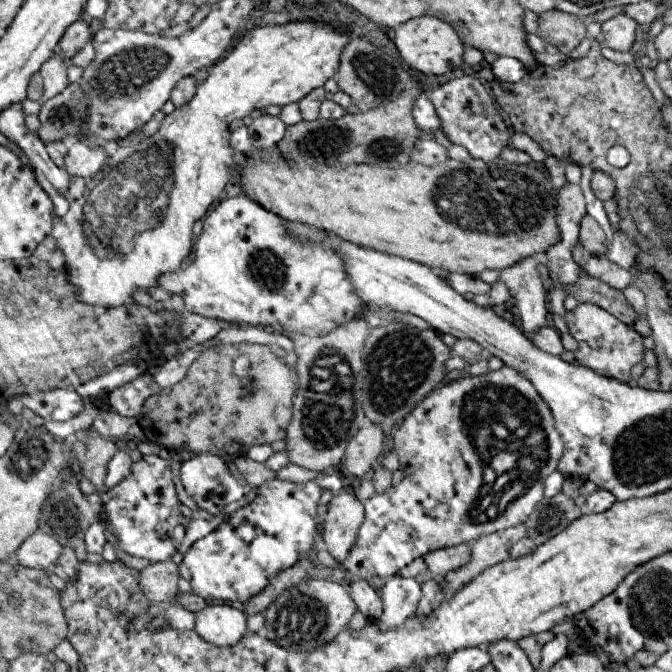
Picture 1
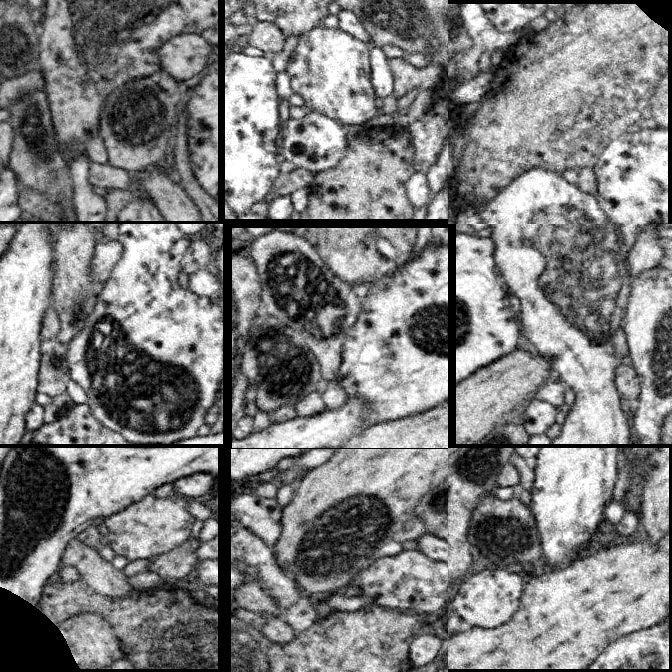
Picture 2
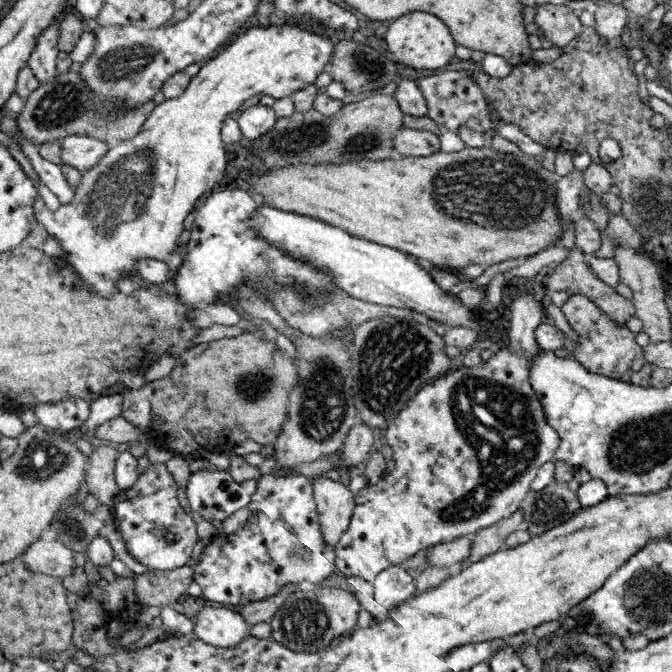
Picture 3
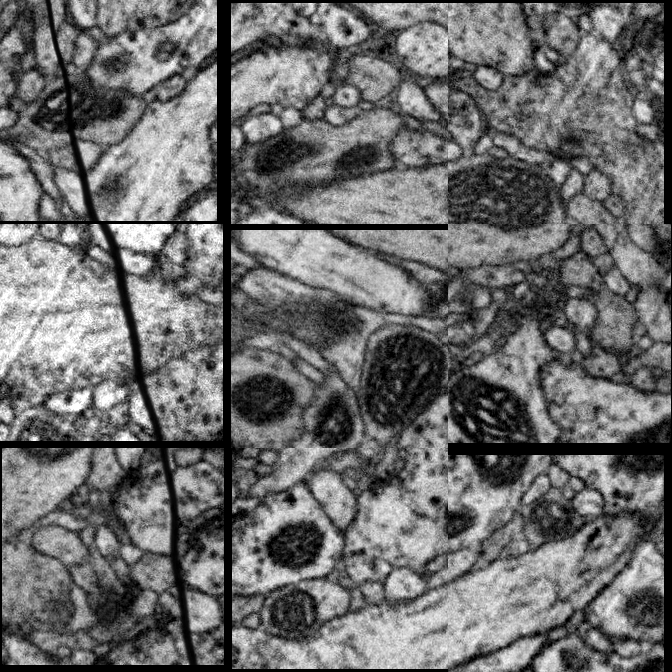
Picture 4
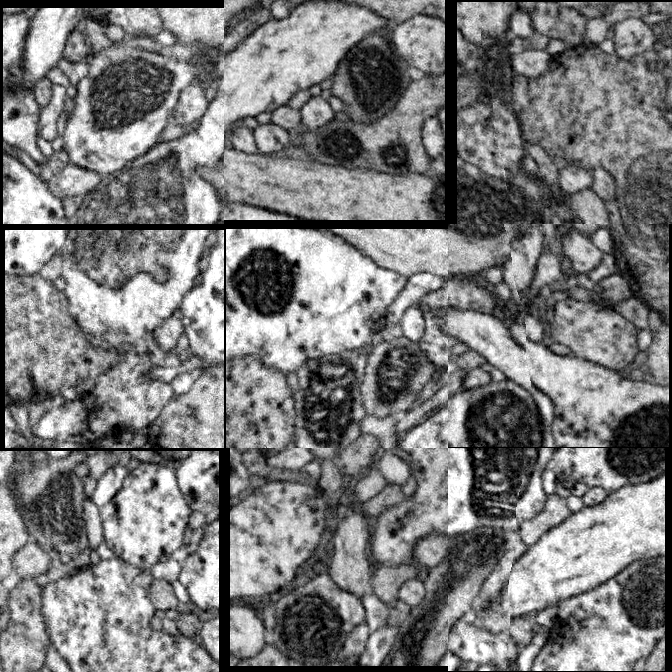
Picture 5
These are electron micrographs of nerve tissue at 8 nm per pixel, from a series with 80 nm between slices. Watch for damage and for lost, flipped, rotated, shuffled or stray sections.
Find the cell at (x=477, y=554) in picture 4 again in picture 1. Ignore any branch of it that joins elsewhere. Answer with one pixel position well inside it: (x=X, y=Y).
(x=438, y=562)

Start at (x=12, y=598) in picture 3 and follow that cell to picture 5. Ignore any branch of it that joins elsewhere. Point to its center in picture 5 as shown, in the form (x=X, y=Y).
(x=24, y=644)

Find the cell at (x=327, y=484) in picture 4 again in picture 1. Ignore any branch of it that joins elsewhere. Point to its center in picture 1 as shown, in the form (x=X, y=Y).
(x=344, y=515)

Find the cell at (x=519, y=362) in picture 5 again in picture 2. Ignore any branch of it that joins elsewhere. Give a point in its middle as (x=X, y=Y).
(x=58, y=479)

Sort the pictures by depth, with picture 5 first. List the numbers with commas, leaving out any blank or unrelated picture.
5, 2, 1, 3, 4

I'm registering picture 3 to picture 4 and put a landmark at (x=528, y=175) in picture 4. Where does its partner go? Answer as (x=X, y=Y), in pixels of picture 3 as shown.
(x=531, y=166)

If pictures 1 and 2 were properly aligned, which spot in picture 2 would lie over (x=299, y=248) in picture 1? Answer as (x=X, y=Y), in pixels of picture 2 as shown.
(x=434, y=371)

